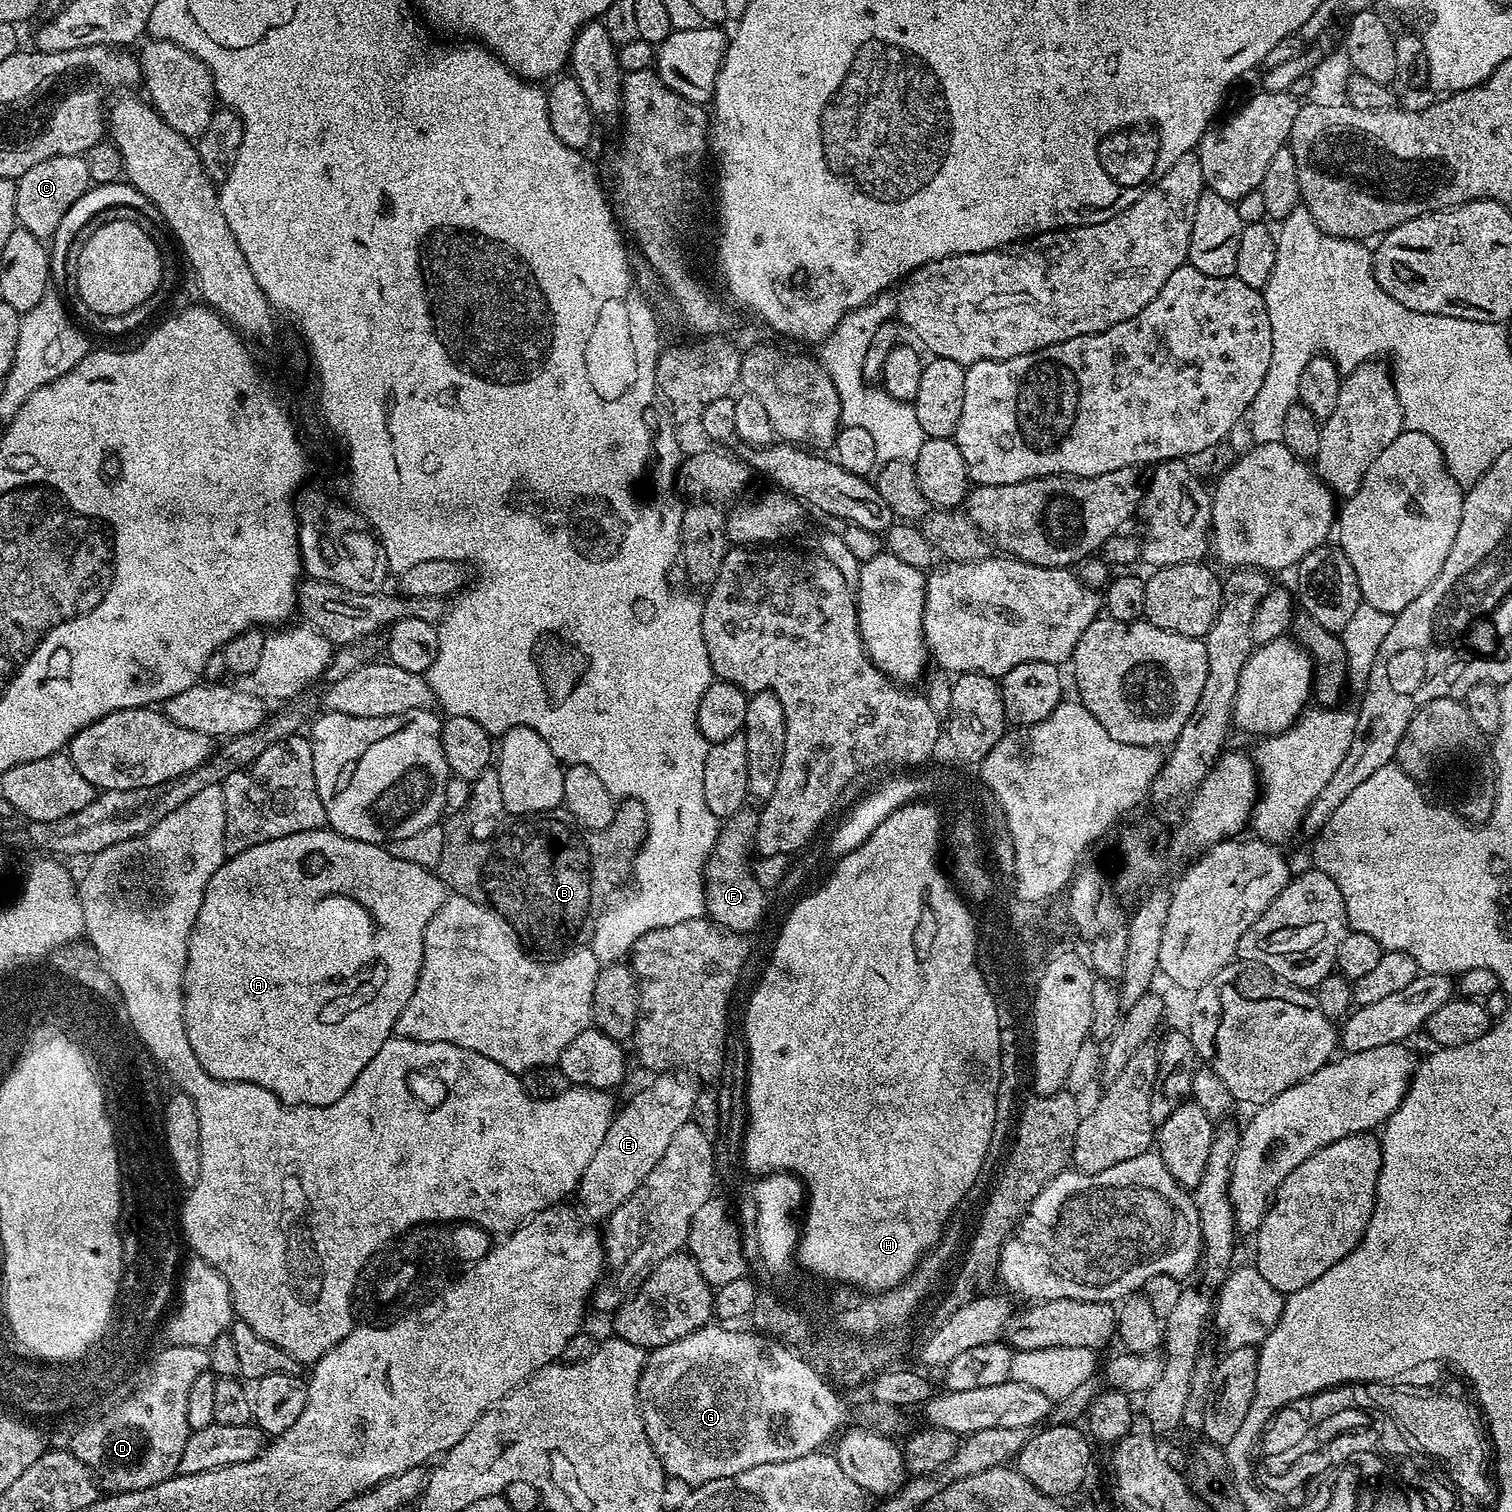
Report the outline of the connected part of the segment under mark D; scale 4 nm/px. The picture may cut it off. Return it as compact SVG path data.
M164 1346L164 1349L152 1360L152 1369L148 1372L148 1385L137 1390L133 1396L128 1396L113 1412L100 1416L97 1420L88 1420L72 1436L70 1451L87 1468L91 1468L95 1479L109 1493L137 1492L146 1490L155 1484L161 1484L180 1471L182 1450L186 1450L188 1433L186 1422L186 1405L190 1395L190 1386L198 1379L198 1374L210 1369L208 1349L198 1346Z

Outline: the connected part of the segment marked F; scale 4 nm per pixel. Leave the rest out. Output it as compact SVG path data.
M741 810L723 821L720 837L704 866L704 910L707 919L735 932L752 934L764 916L766 890L756 880L753 865L748 864L748 851L754 848L756 822L755 811Z

